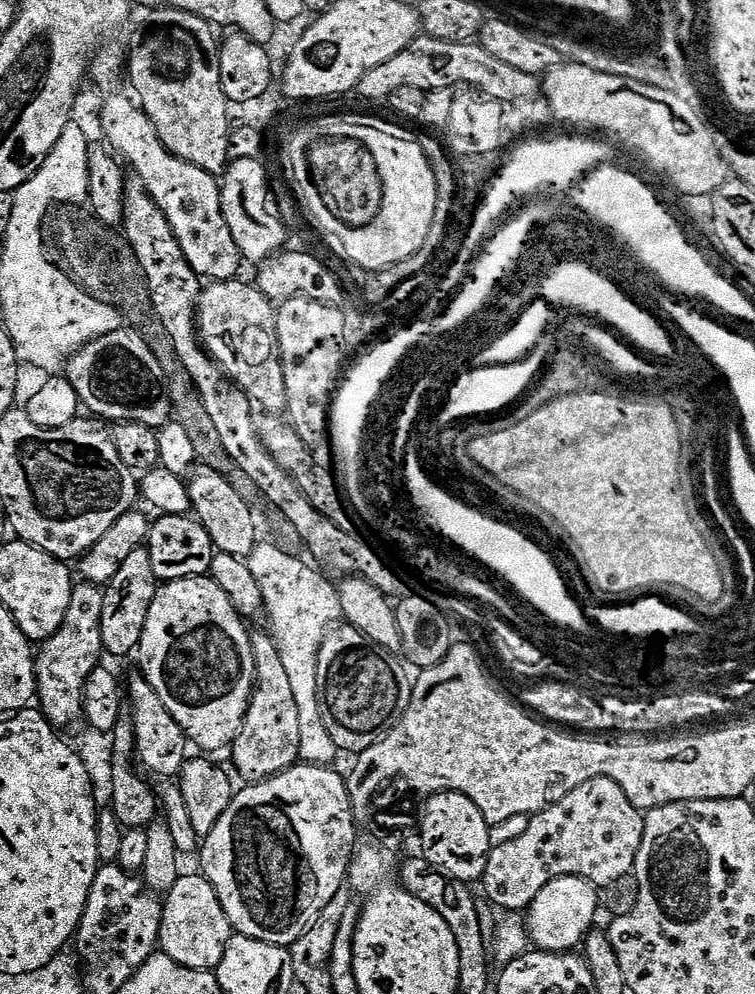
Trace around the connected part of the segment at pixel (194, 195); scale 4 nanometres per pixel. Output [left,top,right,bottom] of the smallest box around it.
[100,95,242,282]

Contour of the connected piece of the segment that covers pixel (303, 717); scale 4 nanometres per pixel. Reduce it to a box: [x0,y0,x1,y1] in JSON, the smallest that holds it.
[247,543,341,765]

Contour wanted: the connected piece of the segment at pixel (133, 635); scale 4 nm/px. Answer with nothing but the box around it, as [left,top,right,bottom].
[102,547,158,656]

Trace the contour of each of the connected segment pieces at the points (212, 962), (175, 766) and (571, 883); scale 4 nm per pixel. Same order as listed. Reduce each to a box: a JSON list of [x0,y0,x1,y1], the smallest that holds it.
[[159,874,234,970],[126,670,188,777],[524,876,600,952]]

